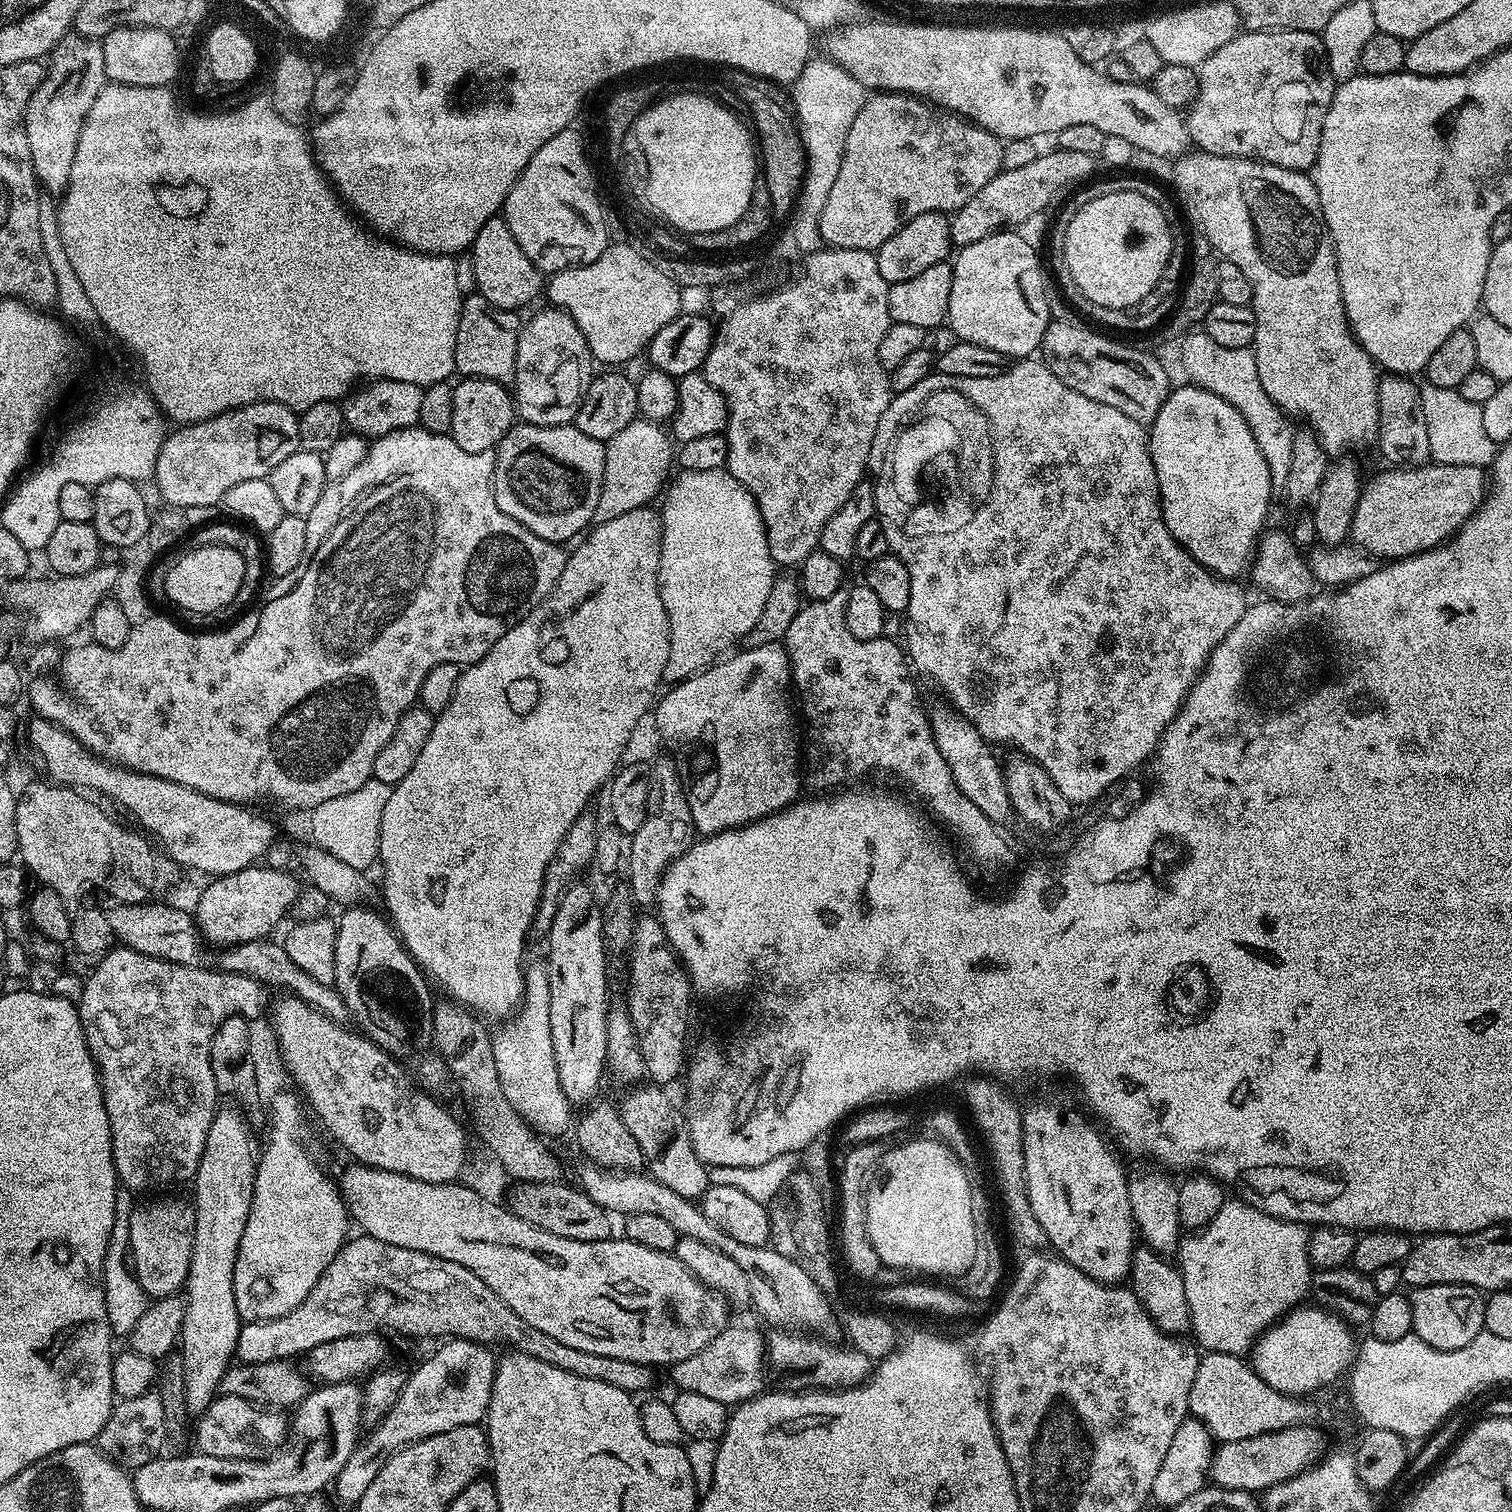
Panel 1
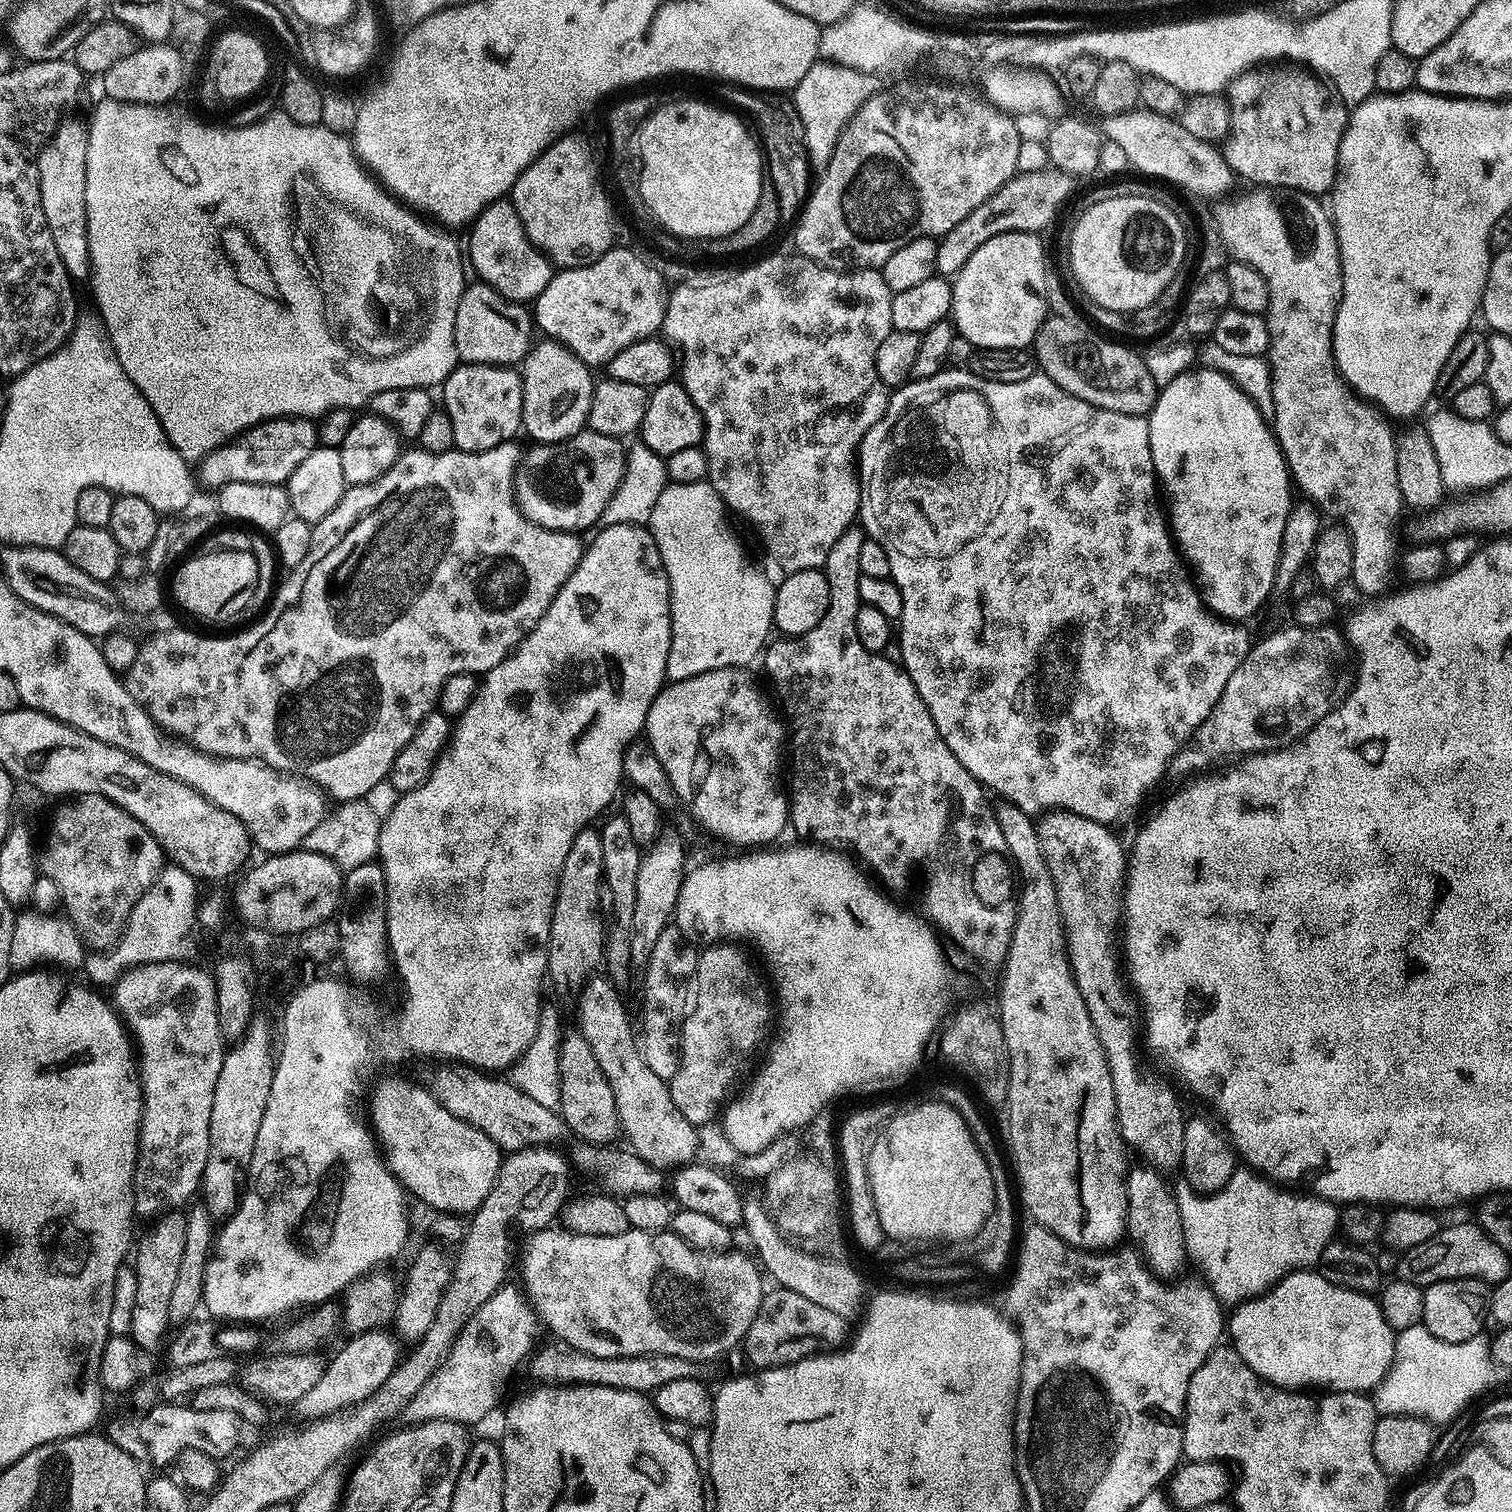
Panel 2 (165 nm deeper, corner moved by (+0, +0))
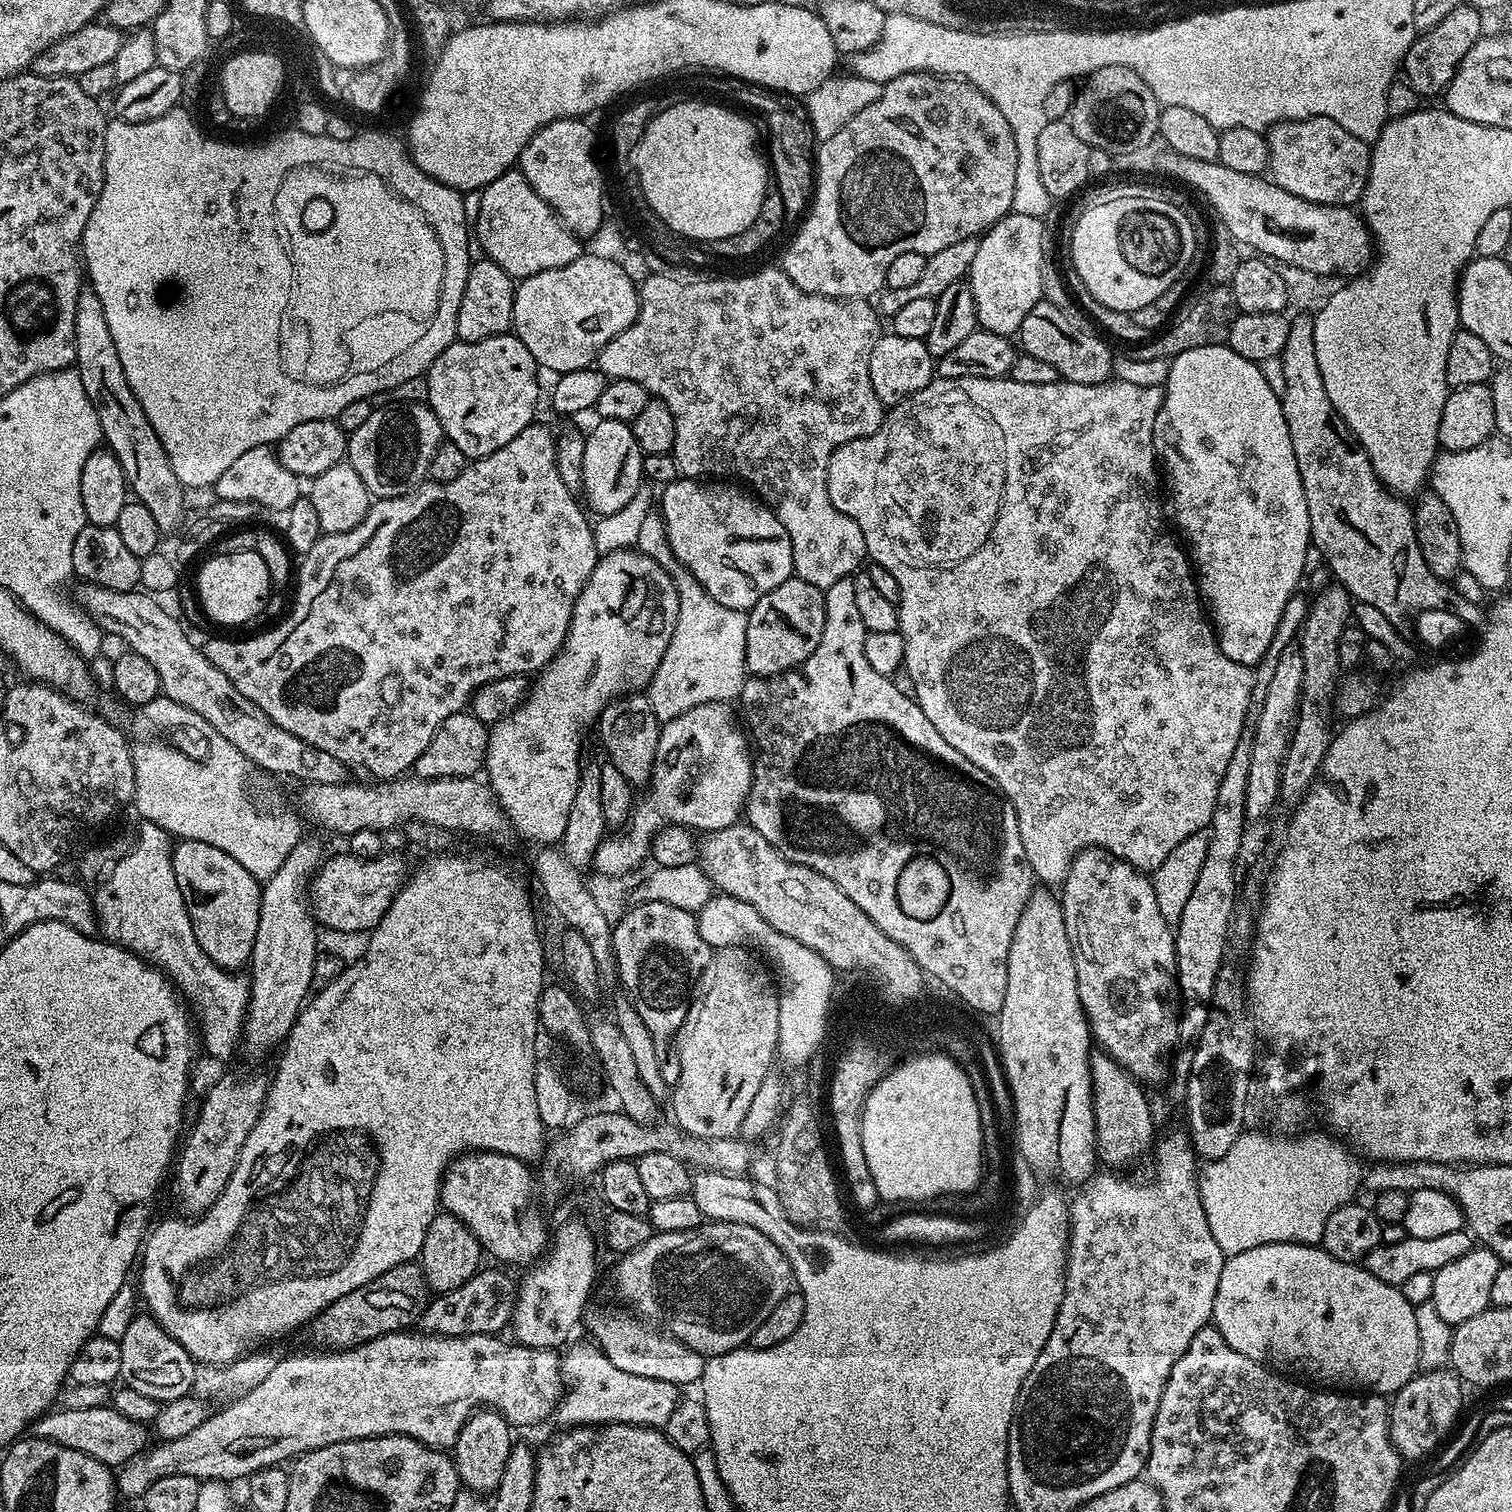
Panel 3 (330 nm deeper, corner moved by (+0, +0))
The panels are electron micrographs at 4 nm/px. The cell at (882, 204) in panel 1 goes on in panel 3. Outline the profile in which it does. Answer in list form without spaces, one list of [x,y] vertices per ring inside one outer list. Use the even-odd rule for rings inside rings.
[[[907,72],[884,85],[884,92],[878,102],[870,102],[866,110],[858,110],[834,138],[823,141],[814,156],[814,176],[820,182],[820,200],[810,220],[802,222],[802,228],[795,230],[799,235],[788,252],[787,263],[782,271],[802,290],[810,294],[818,294],[835,300],[868,300],[875,297],[884,288],[886,270],[890,270],[890,262],[902,254],[922,254],[929,257],[938,254],[938,250],[946,250],[946,246],[954,246],[954,242],[971,240],[994,227],[1001,218],[1012,211],[1014,202],[1014,177],[1018,175],[1018,146],[1014,142],[1014,134],[1010,130],[1010,122],[1002,118],[1002,110],[994,106],[982,90],[973,84],[951,76],[934,76],[930,72]]]

